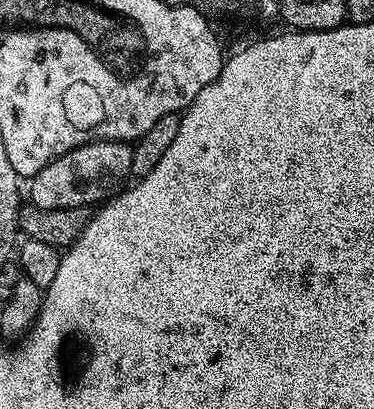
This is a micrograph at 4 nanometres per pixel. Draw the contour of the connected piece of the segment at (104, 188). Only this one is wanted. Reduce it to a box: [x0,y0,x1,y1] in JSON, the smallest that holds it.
[26,140,132,210]

